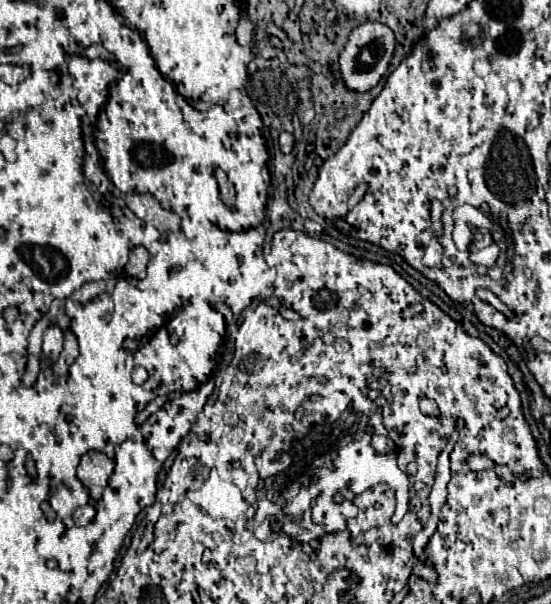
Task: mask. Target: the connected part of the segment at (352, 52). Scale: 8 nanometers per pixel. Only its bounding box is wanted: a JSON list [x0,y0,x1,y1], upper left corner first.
[339,22,395,92]

